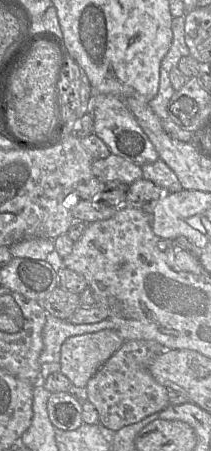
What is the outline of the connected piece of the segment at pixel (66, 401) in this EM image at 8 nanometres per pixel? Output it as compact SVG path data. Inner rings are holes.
M69 392L51 393L47 411L53 426L60 430L72 431L83 424L81 404Z

